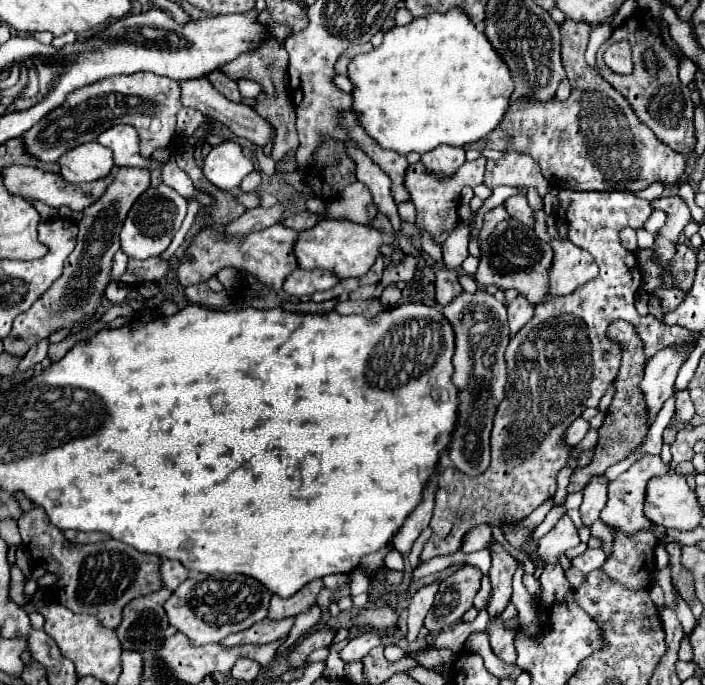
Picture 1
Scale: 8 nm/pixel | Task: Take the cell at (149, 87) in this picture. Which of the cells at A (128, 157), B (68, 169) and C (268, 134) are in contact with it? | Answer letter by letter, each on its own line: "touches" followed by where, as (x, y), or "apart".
A: touches (137, 136)
B: touches (73, 147)
C: touches (180, 93)

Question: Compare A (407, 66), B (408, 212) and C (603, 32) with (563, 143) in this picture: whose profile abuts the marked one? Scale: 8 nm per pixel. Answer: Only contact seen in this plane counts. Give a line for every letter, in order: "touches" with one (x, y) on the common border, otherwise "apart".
A: touches (499, 123)
B: apart
C: touches (585, 51)

